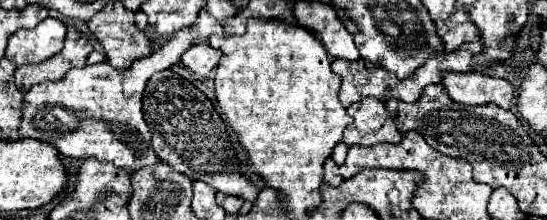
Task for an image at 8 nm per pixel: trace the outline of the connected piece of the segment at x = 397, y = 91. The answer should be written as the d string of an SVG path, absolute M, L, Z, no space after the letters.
M473 41L473 43L465 43L461 45L457 51L447 53L445 57L433 57L429 59L429 63L425 63L425 67L419 67L413 75L409 75L409 79L397 79L397 75L385 71L383 67L377 67L375 63L369 63L369 59L357 59L357 61L347 61L347 59L335 59L331 63L333 71L341 77L341 91L339 91L339 101L343 107L351 107L353 103L365 99L365 97L375 97L379 101L387 101L387 99L399 99L399 101L407 101L413 103L421 97L423 89L431 83L439 83L445 71L457 71L457 73L467 73L473 69L473 57L477 53L481 53L481 41Z

